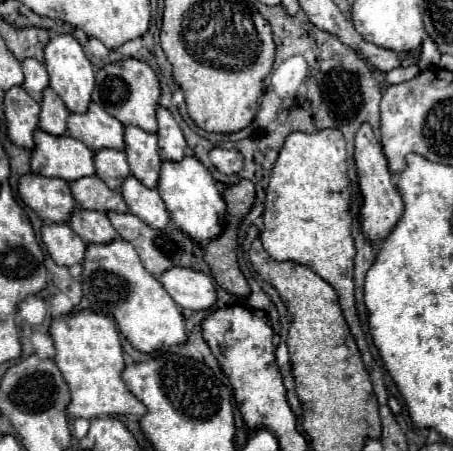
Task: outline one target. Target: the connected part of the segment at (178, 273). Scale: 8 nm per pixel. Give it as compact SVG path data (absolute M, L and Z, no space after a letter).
M171 268L161 274L159 282L171 294L171 298L189 312L211 310L217 302L217 292L209 276L187 268Z

